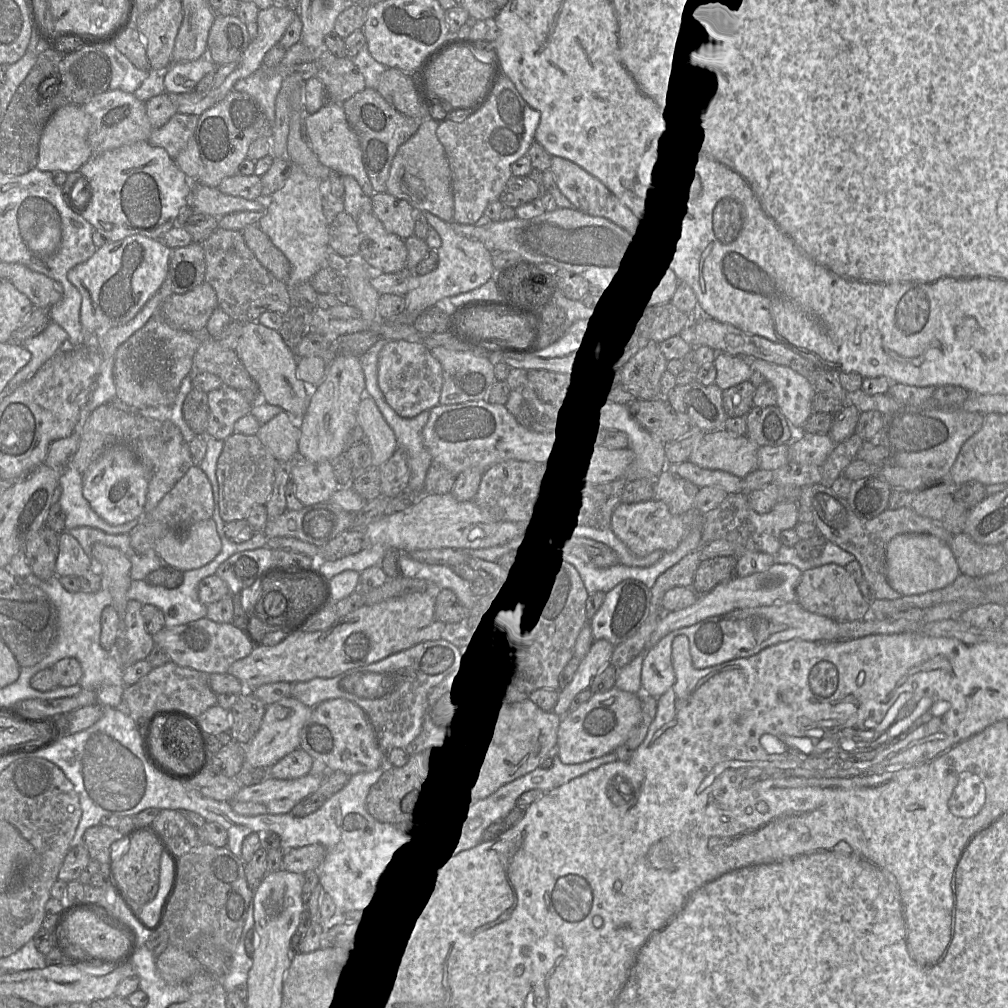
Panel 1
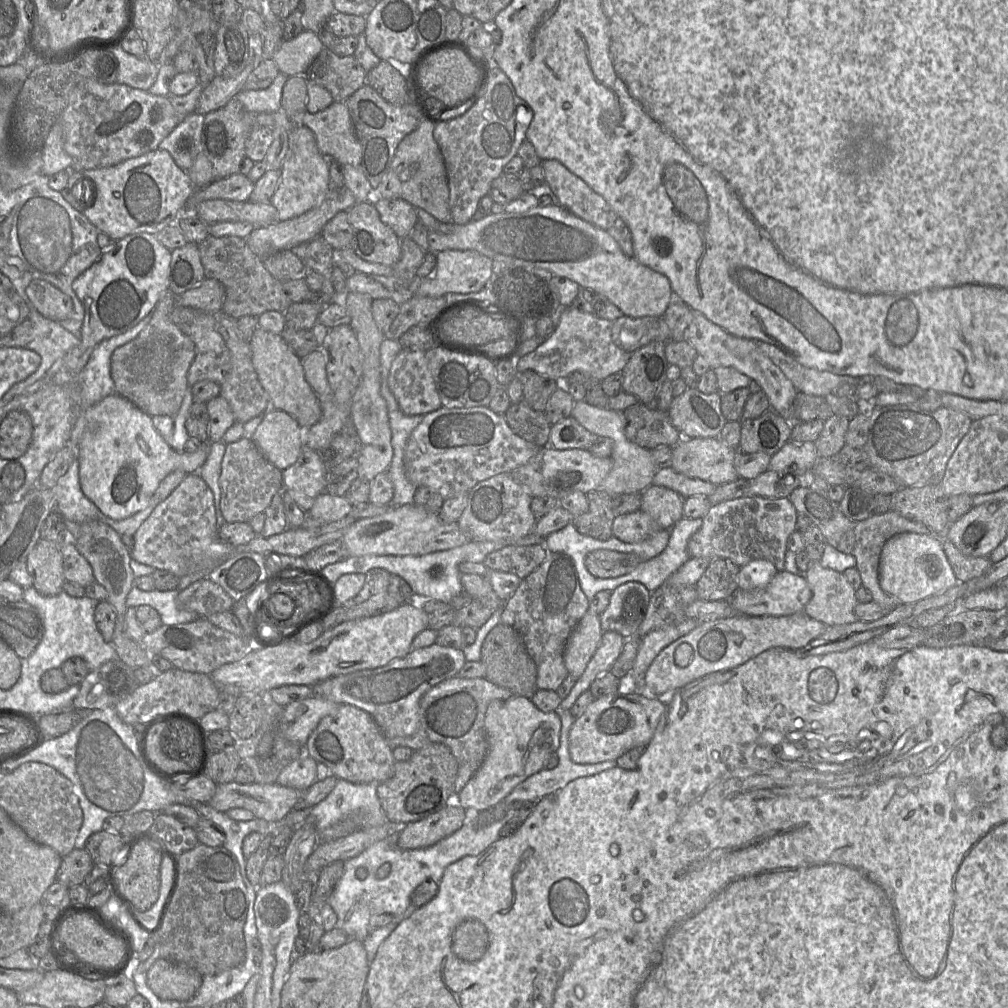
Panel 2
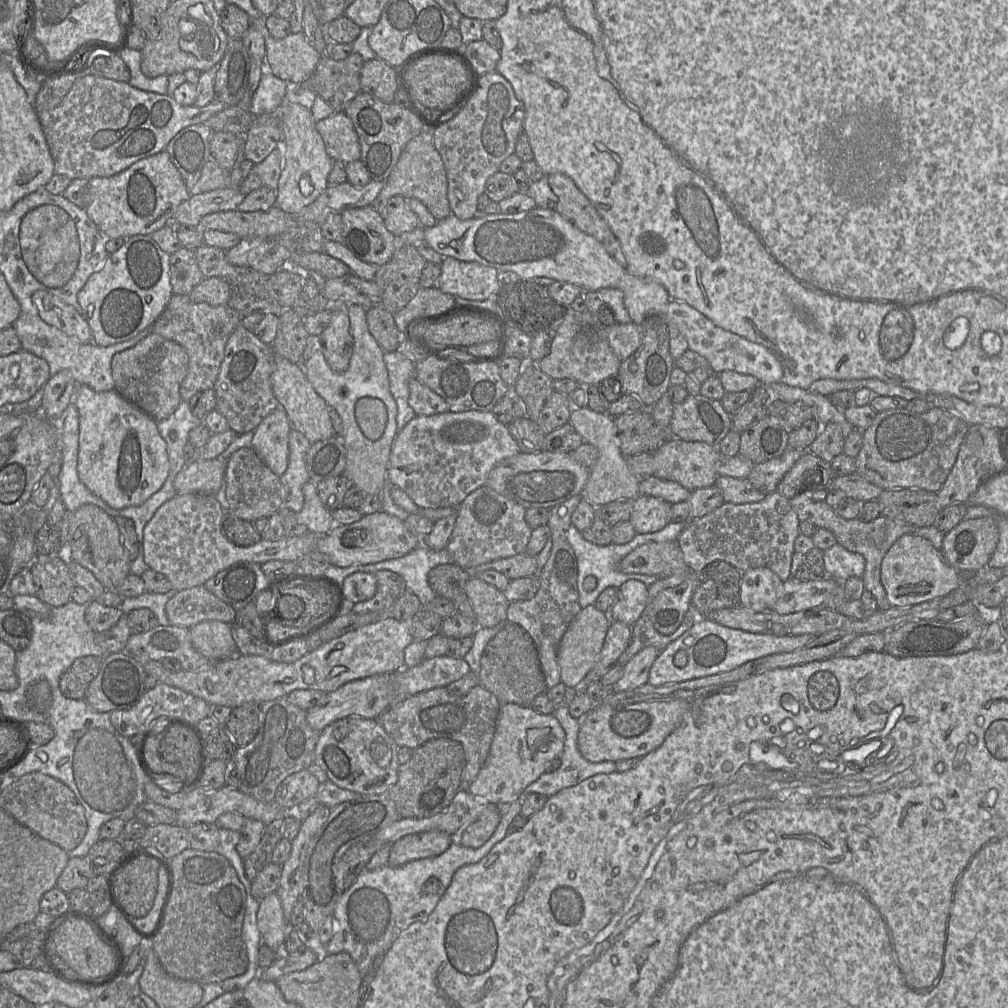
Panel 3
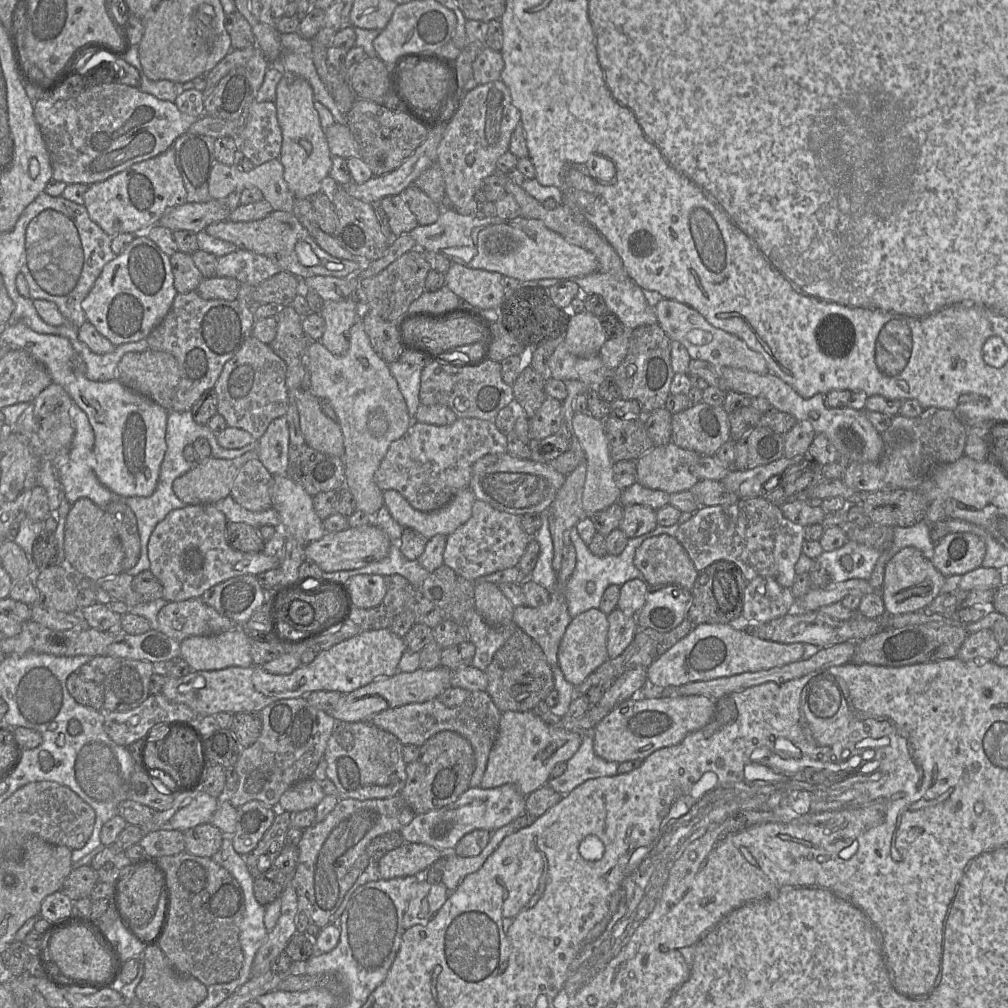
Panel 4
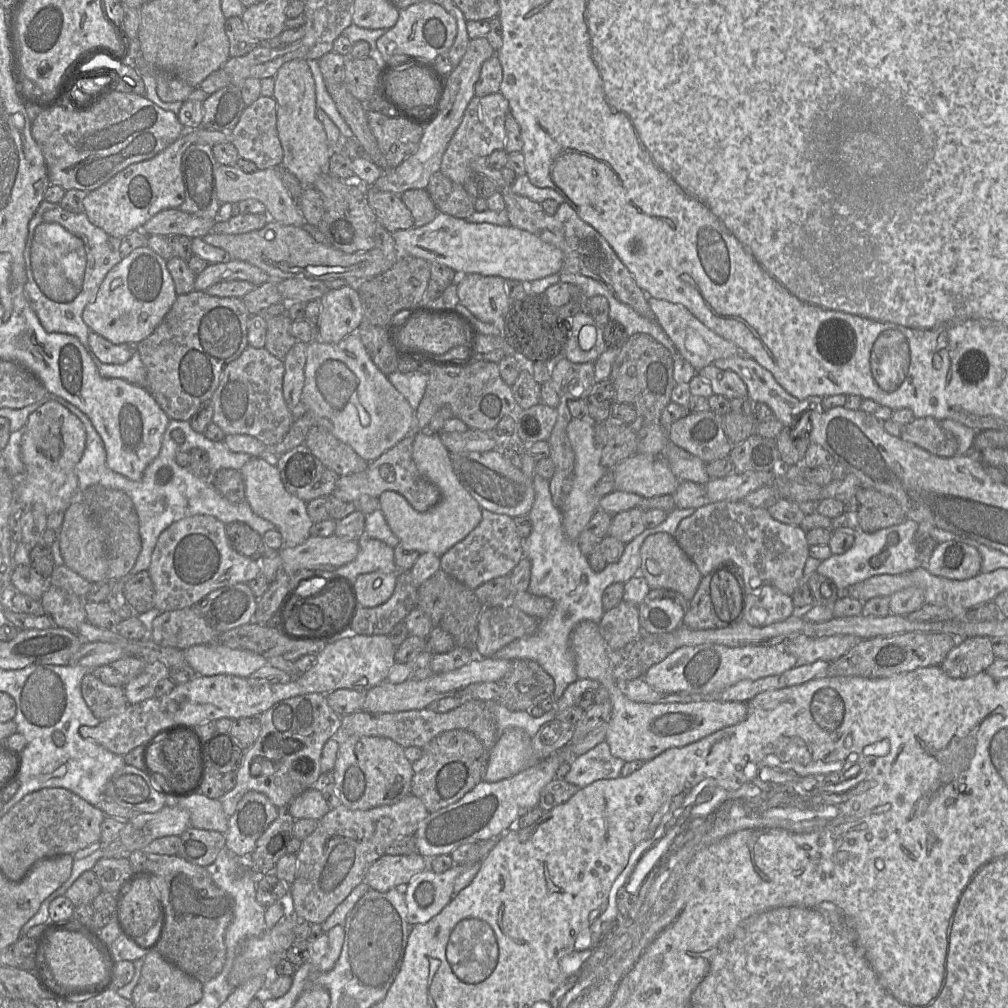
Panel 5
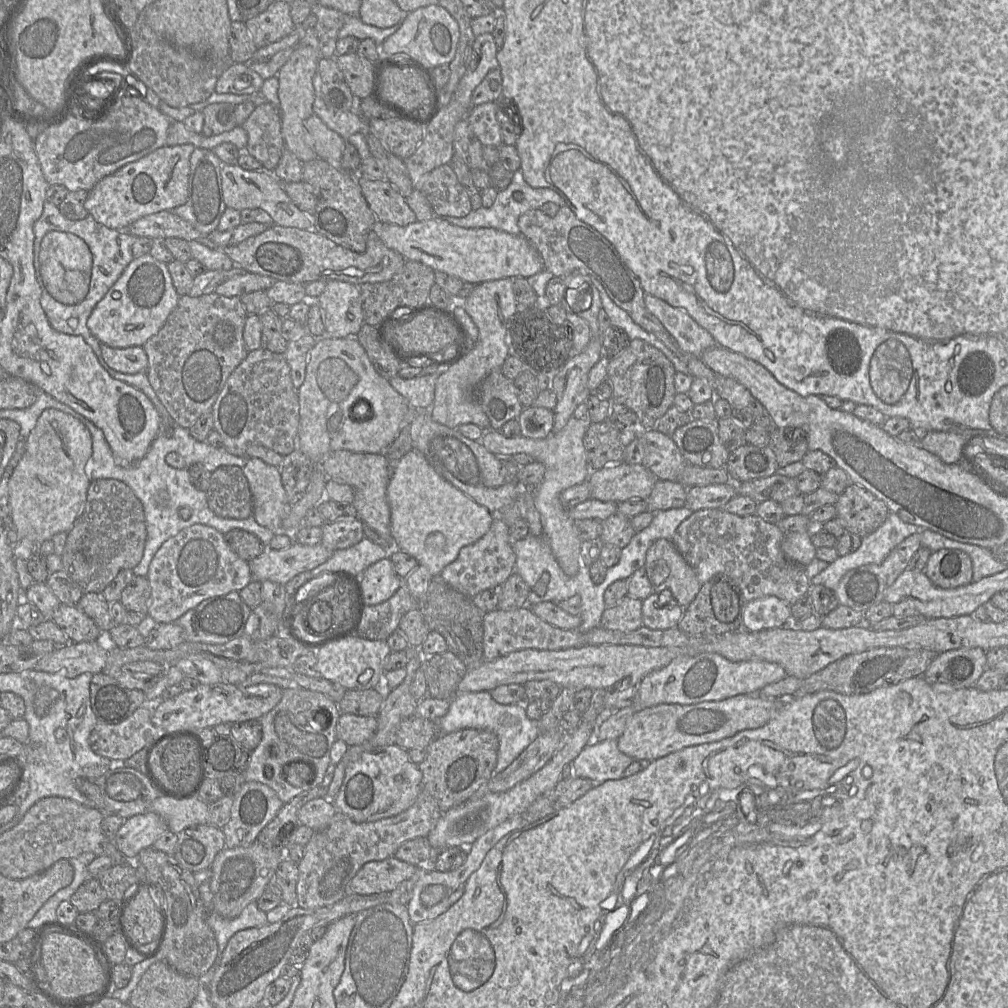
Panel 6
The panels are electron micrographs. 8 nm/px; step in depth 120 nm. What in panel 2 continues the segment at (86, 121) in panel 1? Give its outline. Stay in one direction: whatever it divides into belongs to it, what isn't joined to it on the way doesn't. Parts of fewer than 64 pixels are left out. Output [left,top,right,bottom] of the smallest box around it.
[41,121,72,176]

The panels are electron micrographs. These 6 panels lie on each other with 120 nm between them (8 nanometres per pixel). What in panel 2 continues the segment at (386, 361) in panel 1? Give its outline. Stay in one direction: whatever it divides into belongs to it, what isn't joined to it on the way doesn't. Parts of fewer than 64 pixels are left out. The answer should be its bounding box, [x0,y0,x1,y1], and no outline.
[388,349,441,415]

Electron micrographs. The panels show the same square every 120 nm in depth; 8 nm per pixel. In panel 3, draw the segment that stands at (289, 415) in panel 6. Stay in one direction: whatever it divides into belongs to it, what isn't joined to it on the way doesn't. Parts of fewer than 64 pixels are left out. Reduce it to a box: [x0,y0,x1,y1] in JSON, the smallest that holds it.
[214,323,279,435]

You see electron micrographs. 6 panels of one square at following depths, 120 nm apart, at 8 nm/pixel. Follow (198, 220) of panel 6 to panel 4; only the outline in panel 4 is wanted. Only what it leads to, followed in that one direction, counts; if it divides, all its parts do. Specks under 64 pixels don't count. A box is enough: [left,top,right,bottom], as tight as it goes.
[172,132,216,202]

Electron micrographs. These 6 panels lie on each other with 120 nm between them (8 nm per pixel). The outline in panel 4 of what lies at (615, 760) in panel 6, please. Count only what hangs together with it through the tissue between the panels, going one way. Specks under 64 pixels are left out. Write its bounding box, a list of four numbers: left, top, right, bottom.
[547,732,618,796]

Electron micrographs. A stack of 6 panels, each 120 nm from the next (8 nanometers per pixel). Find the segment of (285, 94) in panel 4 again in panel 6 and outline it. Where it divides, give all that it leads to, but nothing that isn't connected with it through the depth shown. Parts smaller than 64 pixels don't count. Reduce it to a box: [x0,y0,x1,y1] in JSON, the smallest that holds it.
[278,45,320,163]

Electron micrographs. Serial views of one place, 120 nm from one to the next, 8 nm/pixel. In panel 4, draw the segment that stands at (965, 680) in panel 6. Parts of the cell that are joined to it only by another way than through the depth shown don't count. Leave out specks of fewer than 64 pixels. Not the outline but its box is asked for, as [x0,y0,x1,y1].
[956,629,1000,661]

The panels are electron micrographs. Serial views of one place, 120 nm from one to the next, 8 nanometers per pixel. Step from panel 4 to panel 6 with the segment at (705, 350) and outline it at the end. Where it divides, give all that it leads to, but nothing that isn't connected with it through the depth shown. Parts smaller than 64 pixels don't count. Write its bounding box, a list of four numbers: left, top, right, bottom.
[644,293,716,357]

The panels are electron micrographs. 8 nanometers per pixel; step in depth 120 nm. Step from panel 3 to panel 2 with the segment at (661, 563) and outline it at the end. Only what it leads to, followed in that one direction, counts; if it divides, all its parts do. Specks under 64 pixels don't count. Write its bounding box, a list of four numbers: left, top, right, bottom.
[585,550,642,578]

